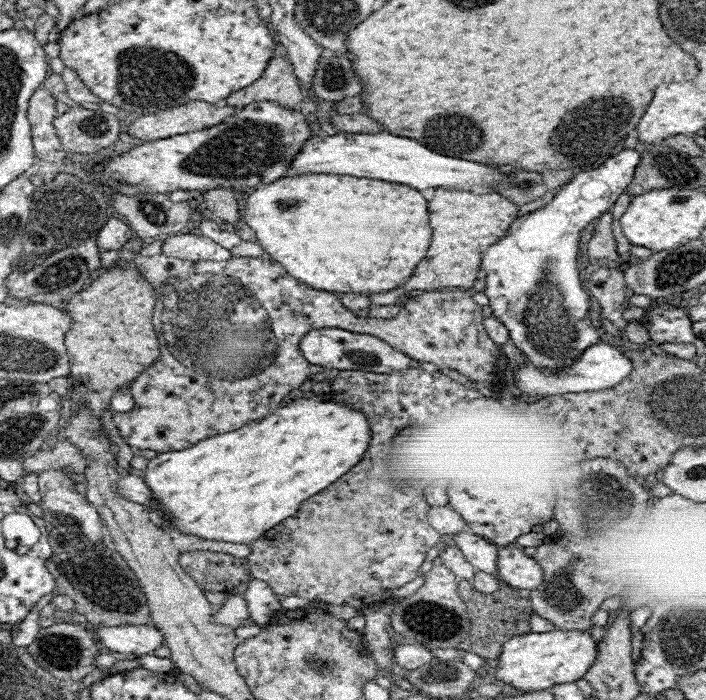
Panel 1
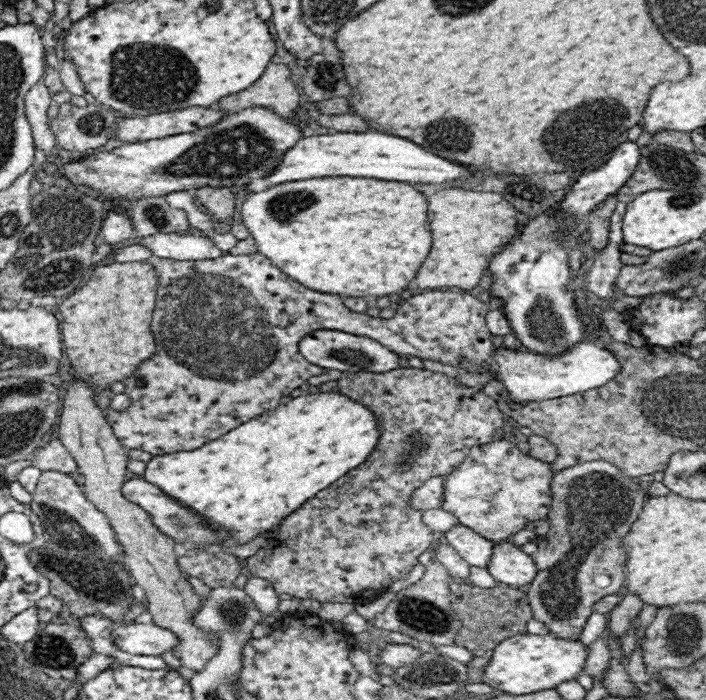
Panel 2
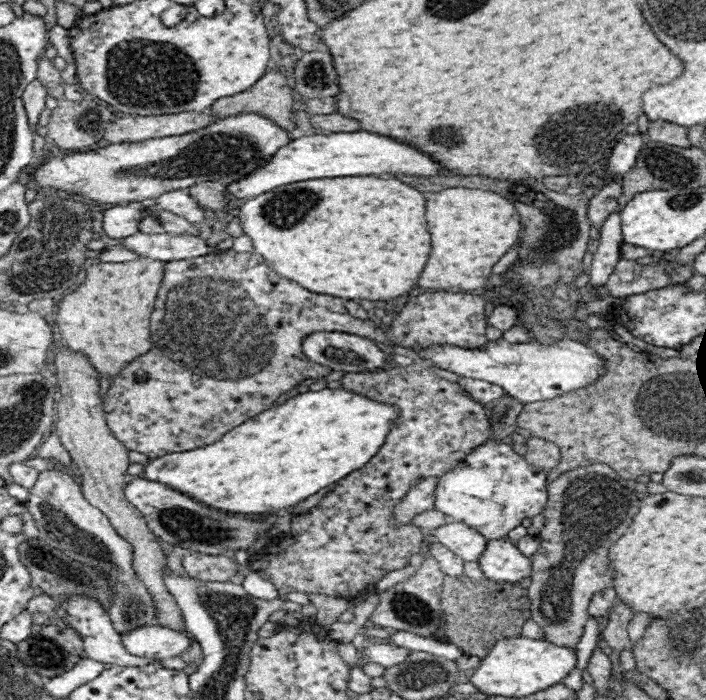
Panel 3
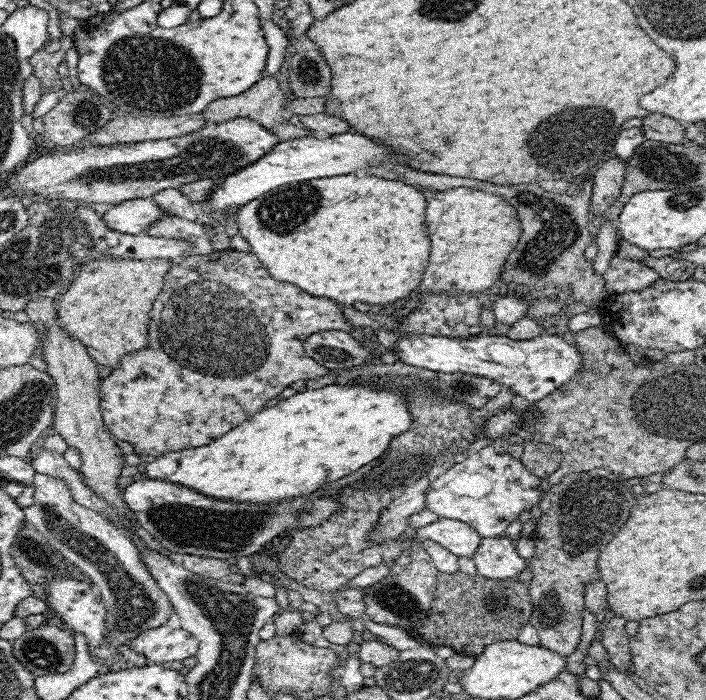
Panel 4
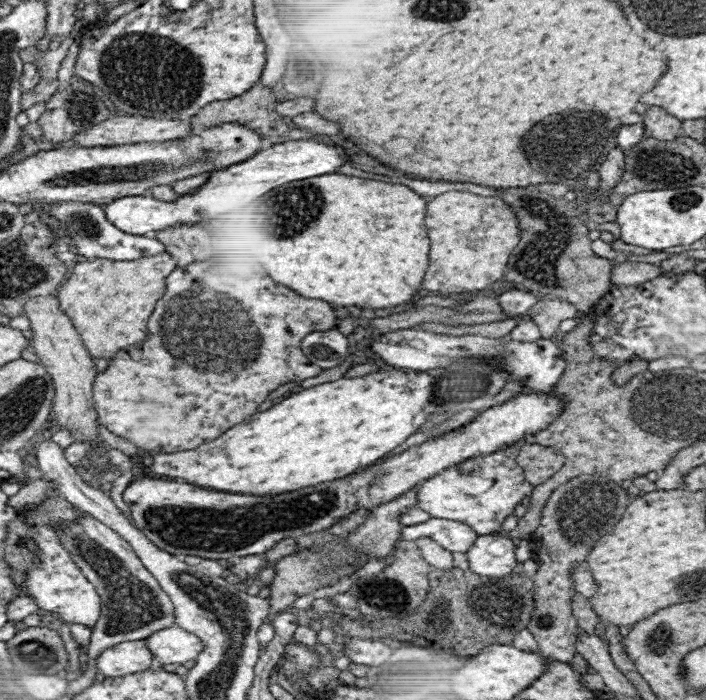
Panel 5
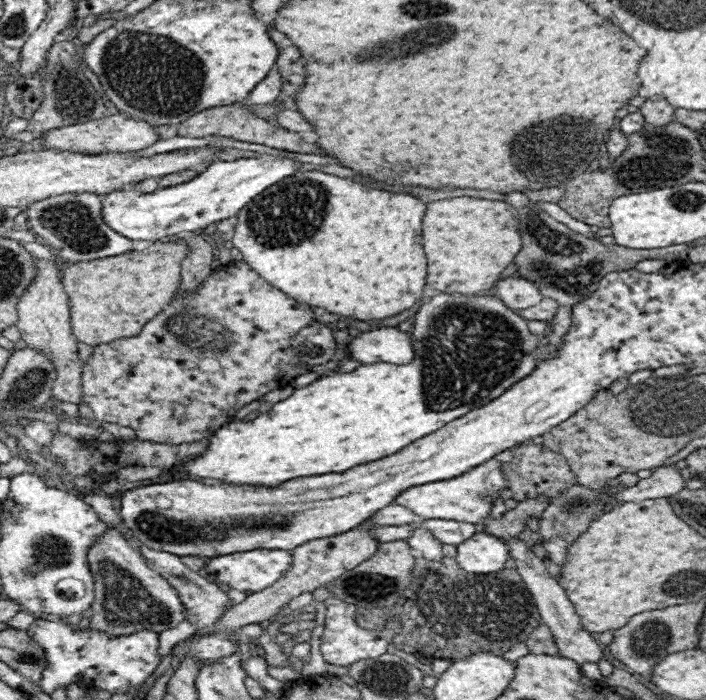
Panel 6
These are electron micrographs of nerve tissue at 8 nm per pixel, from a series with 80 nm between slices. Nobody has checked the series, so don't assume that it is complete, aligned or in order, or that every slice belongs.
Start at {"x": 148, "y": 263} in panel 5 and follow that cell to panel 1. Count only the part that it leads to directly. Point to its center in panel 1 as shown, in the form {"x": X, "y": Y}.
{"x": 111, "y": 341}

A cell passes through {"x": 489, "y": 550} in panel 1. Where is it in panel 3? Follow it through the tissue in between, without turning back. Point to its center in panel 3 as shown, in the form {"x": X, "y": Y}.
{"x": 467, "y": 544}

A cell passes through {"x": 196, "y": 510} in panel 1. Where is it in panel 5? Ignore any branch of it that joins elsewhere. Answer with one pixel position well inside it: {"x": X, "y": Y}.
{"x": 324, "y": 433}

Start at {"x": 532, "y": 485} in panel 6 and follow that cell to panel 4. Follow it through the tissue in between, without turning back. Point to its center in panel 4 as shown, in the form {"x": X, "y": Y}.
{"x": 541, "y": 460}

